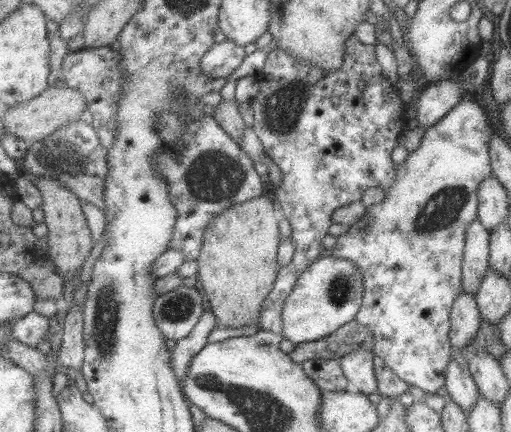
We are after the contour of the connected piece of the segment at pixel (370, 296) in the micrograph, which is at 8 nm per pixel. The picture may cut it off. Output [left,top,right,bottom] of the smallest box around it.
[331,94,493,393]

